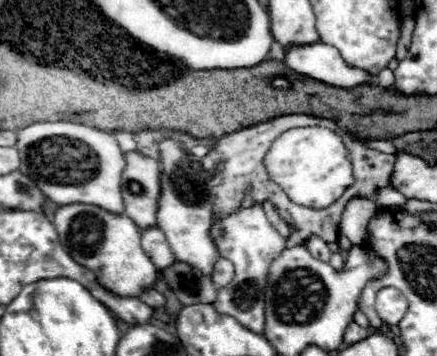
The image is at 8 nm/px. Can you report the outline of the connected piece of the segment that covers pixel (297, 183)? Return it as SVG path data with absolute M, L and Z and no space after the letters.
M323 127L285 131L273 141L263 163L269 179L277 183L293 203L309 209L325 209L327 205L335 203L343 195L343 191L355 181L351 173L351 163L347 161L345 145L341 143L337 133Z

